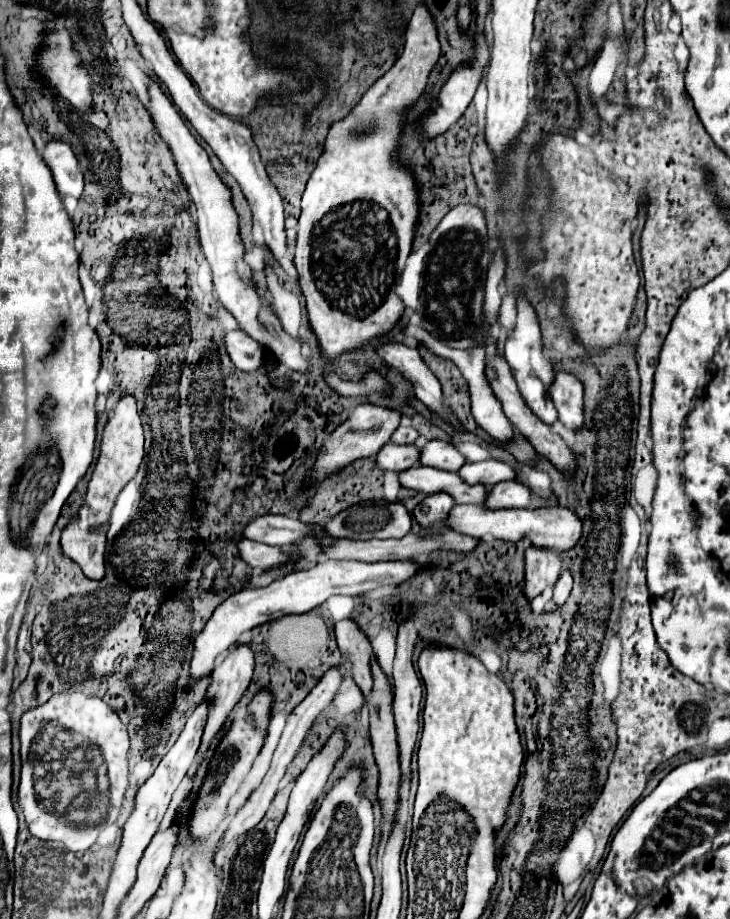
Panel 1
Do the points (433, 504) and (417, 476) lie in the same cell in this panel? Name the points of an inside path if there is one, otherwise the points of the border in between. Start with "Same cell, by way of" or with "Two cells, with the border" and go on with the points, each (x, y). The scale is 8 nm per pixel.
Two cells, with the border (427, 496), (444, 492), (450, 495), (452, 499), (454, 499), (455, 504)

